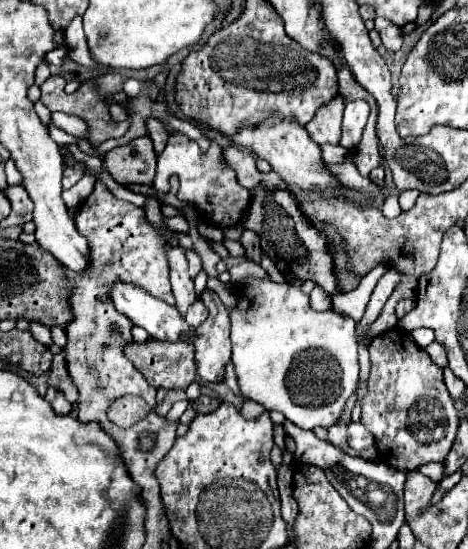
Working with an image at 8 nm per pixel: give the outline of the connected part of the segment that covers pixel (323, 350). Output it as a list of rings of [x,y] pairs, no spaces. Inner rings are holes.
[[[246,277],[246,283],[242,285],[242,289],[238,289],[236,295],[236,307],[230,311],[230,321],[232,321],[232,363],[234,363],[234,373],[238,379],[238,385],[242,389],[242,395],[246,399],[252,399],[260,405],[264,405],[266,411],[280,411],[290,423],[298,425],[300,429],[314,429],[314,427],[332,427],[340,421],[340,415],[346,407],[348,397],[356,391],[358,385],[358,343],[356,343],[356,323],[350,317],[342,317],[334,311],[314,311],[310,307],[310,295],[304,293],[300,287],[292,287],[292,285],[280,285],[274,283],[272,279],[256,279],[256,277]]]

